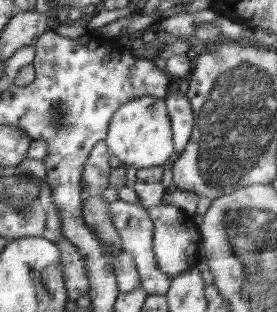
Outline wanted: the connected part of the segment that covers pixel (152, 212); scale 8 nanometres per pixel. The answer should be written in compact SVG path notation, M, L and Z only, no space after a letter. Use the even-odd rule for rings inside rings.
M160 203L145 210L154 224L152 249L158 269L174 277L195 267L198 262L199 230L197 230L197 224L193 224L193 214L187 216L183 209L167 203Z

